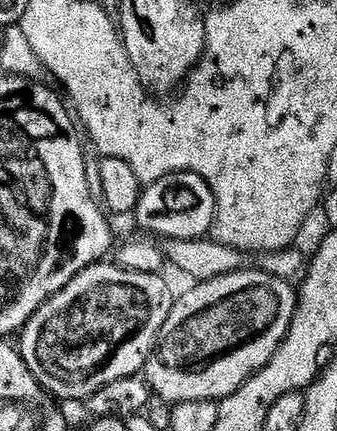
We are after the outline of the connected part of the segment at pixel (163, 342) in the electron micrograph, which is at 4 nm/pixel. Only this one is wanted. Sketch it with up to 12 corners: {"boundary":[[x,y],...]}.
{"boundary":[[242,270],[173,301],[143,375],[225,400],[279,350],[298,289]]}

